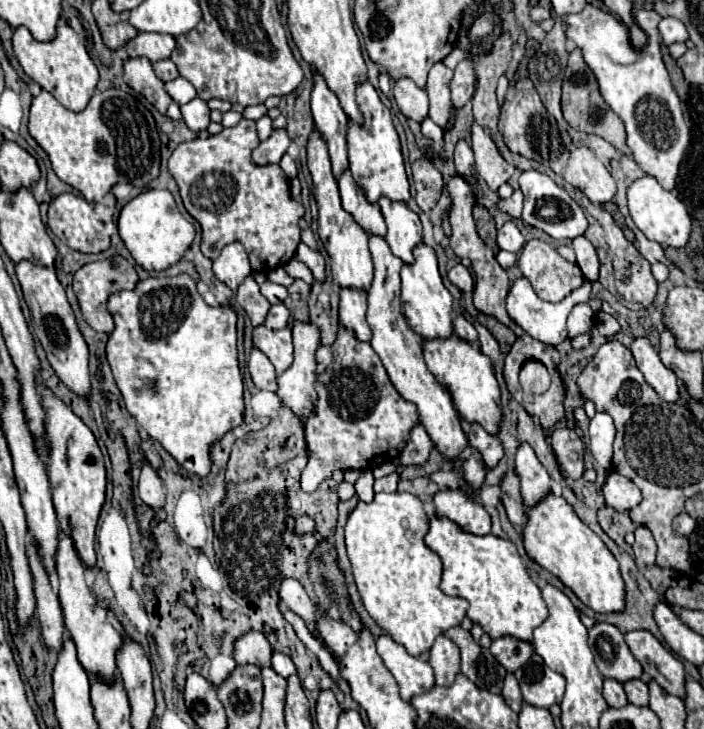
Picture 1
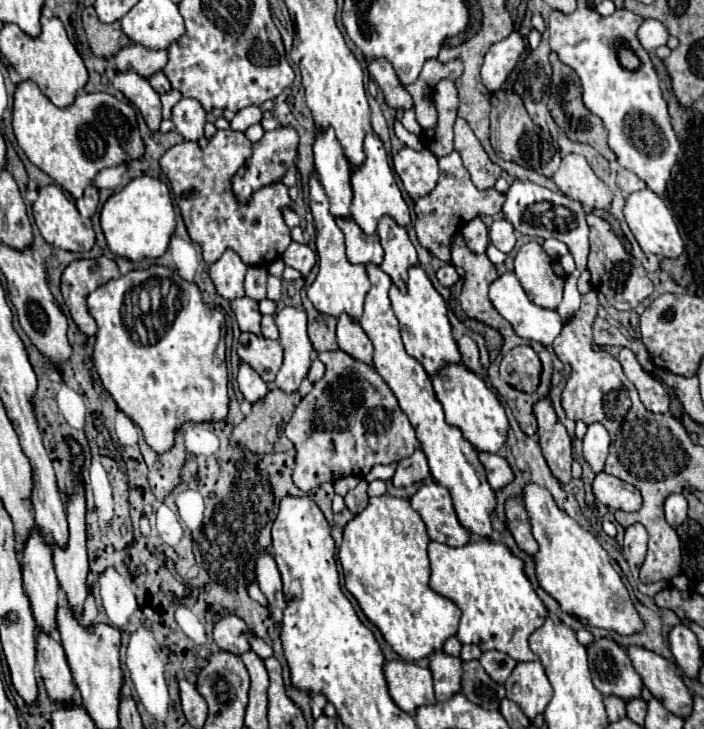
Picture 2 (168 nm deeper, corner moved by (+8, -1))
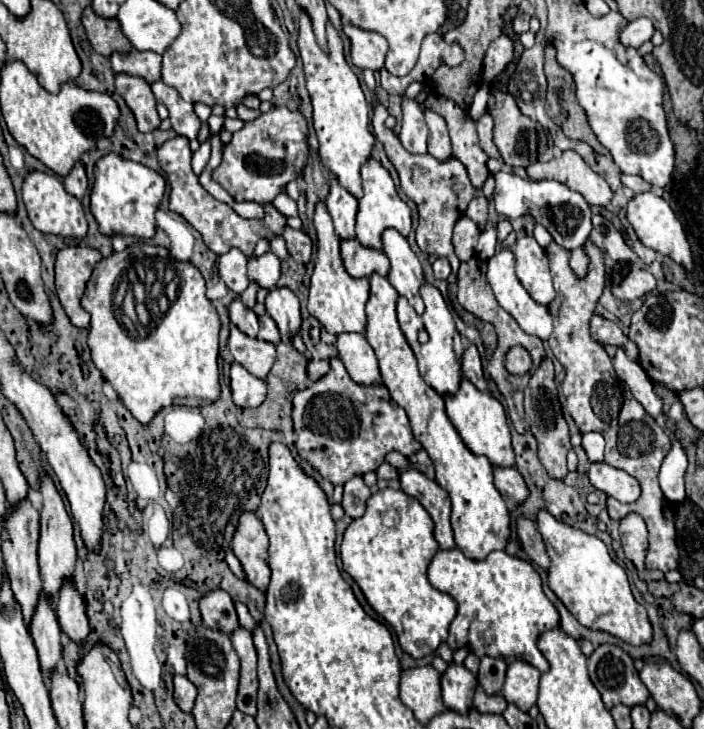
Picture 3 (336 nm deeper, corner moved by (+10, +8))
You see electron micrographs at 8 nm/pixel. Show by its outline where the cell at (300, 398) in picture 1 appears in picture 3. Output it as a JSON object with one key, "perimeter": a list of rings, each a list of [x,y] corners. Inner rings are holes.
{"perimeter":[[[274,286],[266,296],[266,314],[276,322],[282,340],[290,340],[300,330],[300,302],[286,286]]]}

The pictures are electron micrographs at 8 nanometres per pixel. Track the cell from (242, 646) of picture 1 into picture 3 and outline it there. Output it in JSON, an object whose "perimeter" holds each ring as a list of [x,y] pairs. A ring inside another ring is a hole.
{"perimeter":[[[212,590],[208,594],[204,594],[200,600],[200,616],[202,622],[212,628],[212,630],[220,630],[230,634],[232,630],[236,630],[238,626],[238,618],[236,618],[236,610],[234,610],[234,602],[230,598],[228,592],[224,590]]]}

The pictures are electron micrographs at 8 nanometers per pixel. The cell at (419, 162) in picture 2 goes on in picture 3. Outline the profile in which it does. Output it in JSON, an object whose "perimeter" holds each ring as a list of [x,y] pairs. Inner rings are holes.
{"perimeter":[[[402,96],[402,130],[398,134],[402,146],[412,154],[426,152],[428,126],[424,122],[424,108],[412,100]]]}

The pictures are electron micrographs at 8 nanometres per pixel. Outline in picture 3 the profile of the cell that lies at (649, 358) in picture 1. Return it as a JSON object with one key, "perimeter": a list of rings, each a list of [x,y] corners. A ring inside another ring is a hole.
{"perimeter":[[[618,348],[616,356],[614,356],[614,370],[616,370],[618,378],[630,388],[632,396],[644,406],[646,414],[650,414],[652,418],[658,418],[662,414],[662,398],[654,392],[654,384],[644,374],[640,364],[628,360],[624,350]]]}

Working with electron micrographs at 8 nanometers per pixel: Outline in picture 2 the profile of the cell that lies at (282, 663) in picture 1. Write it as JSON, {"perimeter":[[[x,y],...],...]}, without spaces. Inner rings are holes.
{"perimeter":[[[254,637],[252,641],[250,641],[250,645],[252,645],[252,651],[260,657],[260,659],[268,659],[268,657],[272,657],[274,655],[274,651],[272,651],[272,647],[270,645],[266,645],[262,639],[258,639],[258,637]]]}

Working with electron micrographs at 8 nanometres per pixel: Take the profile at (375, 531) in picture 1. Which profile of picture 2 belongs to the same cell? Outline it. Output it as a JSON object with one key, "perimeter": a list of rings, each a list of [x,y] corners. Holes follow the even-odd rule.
{"perimeter":[[[380,495],[370,497],[368,507],[346,523],[344,541],[338,551],[346,589],[356,597],[368,621],[380,629],[386,643],[404,661],[418,661],[440,649],[458,631],[462,615],[456,603],[438,595],[428,585],[428,541],[426,525],[410,507],[410,501]]]}

